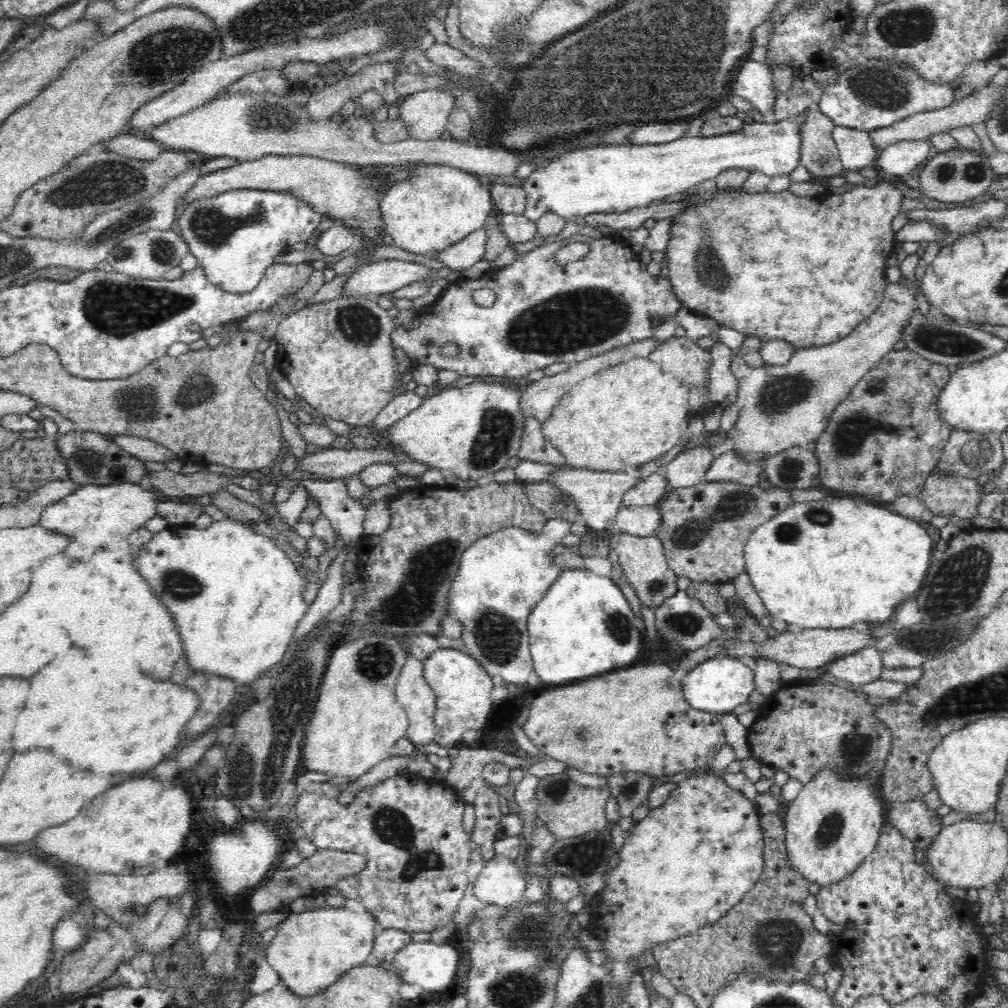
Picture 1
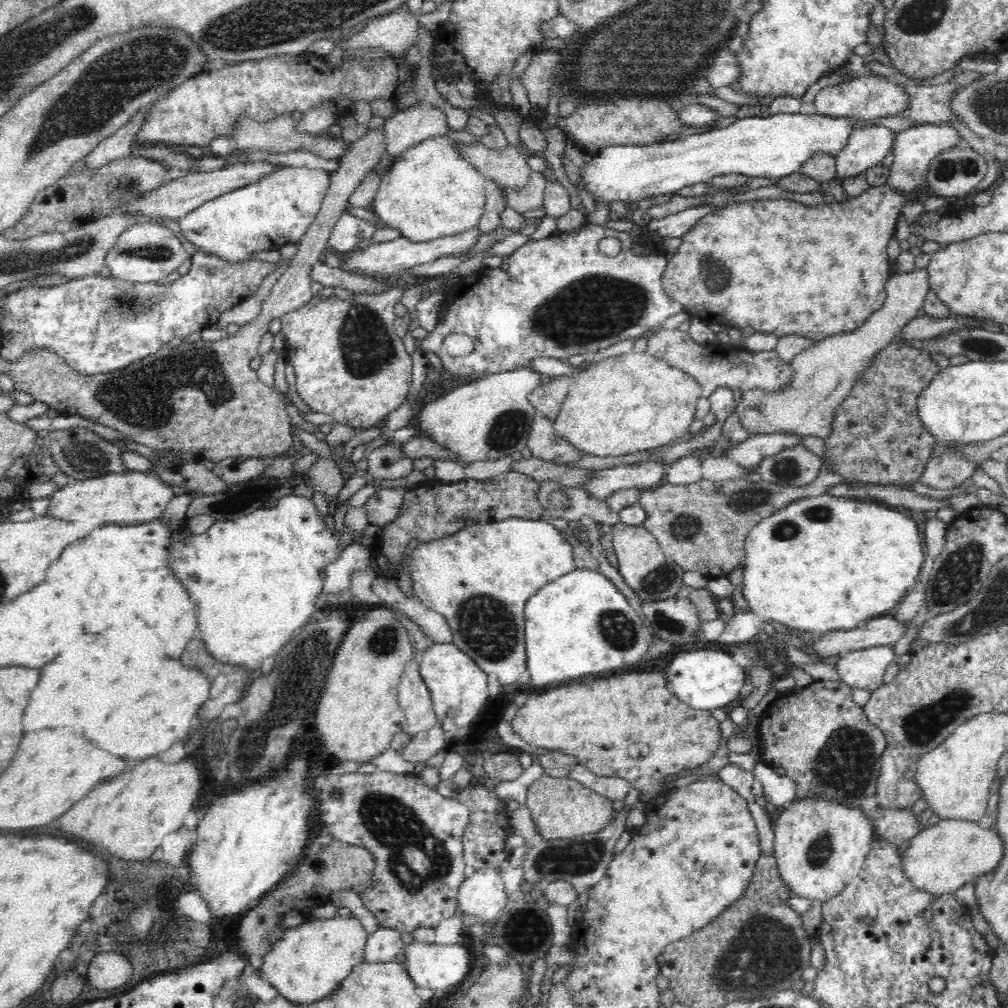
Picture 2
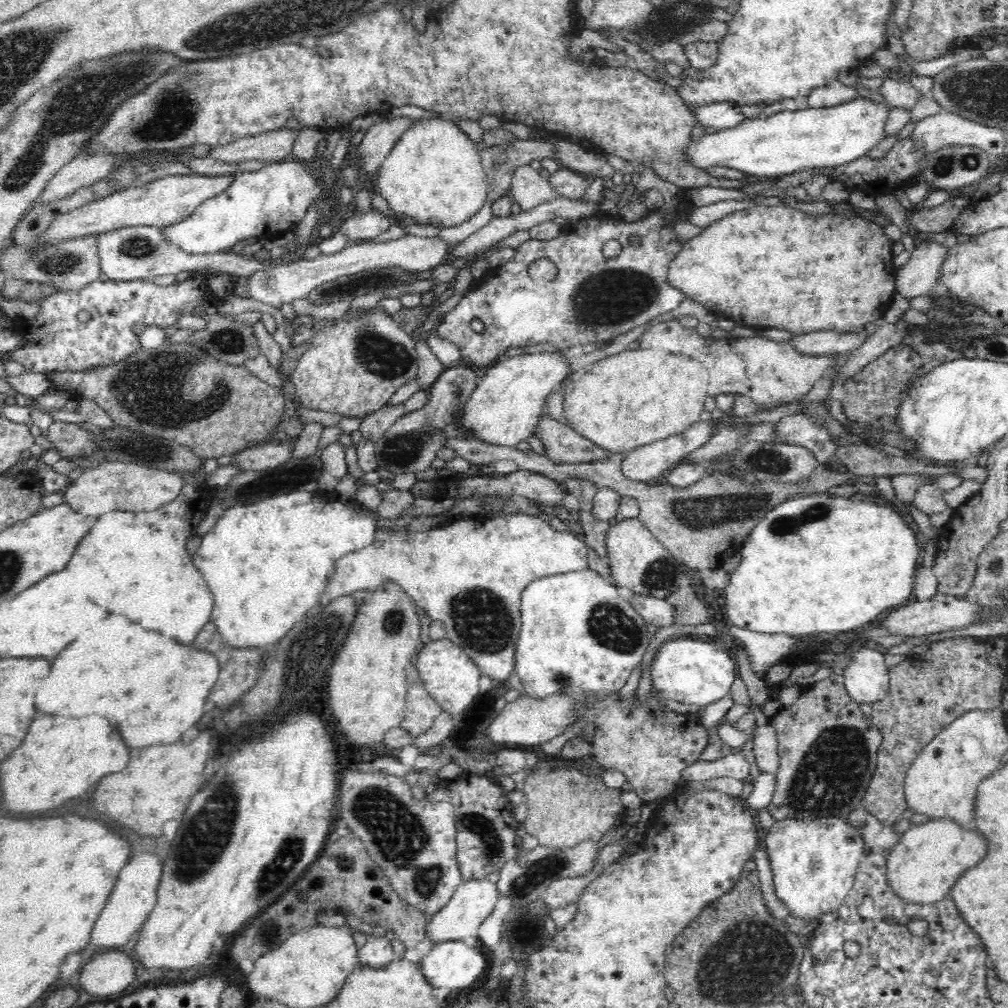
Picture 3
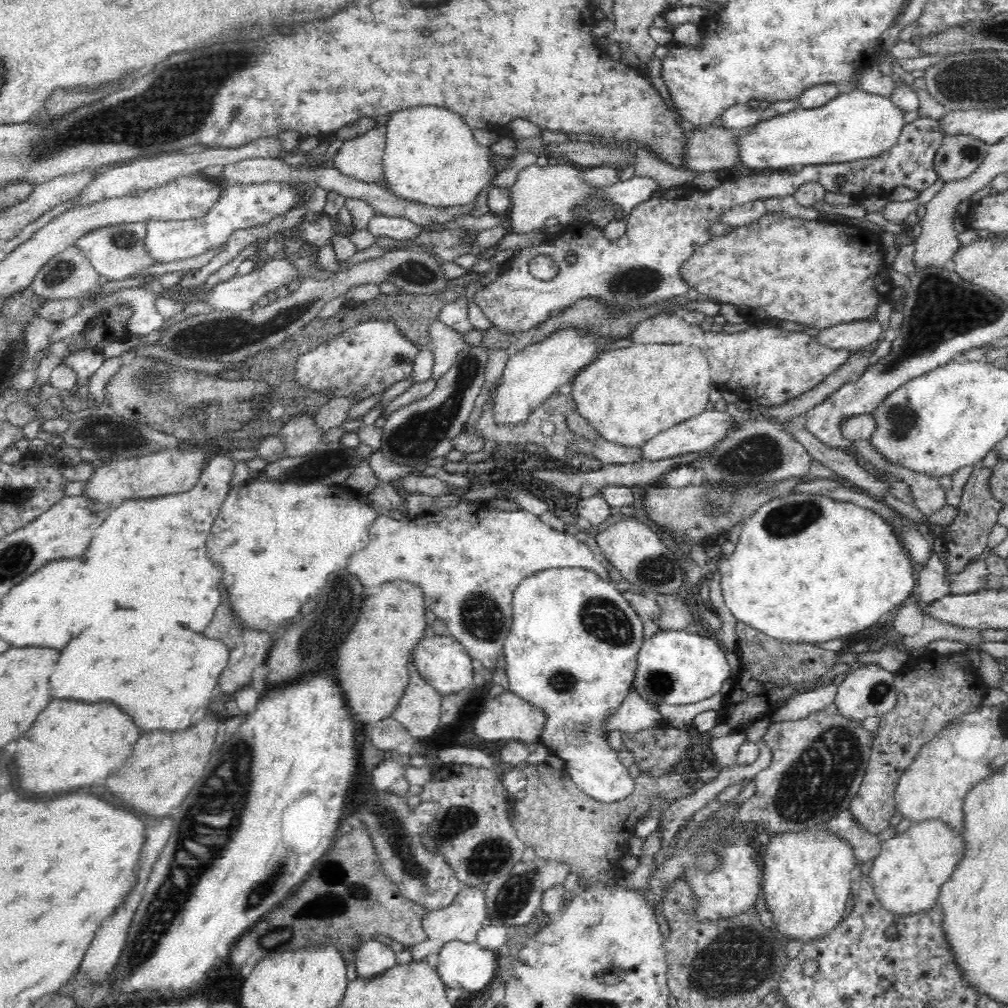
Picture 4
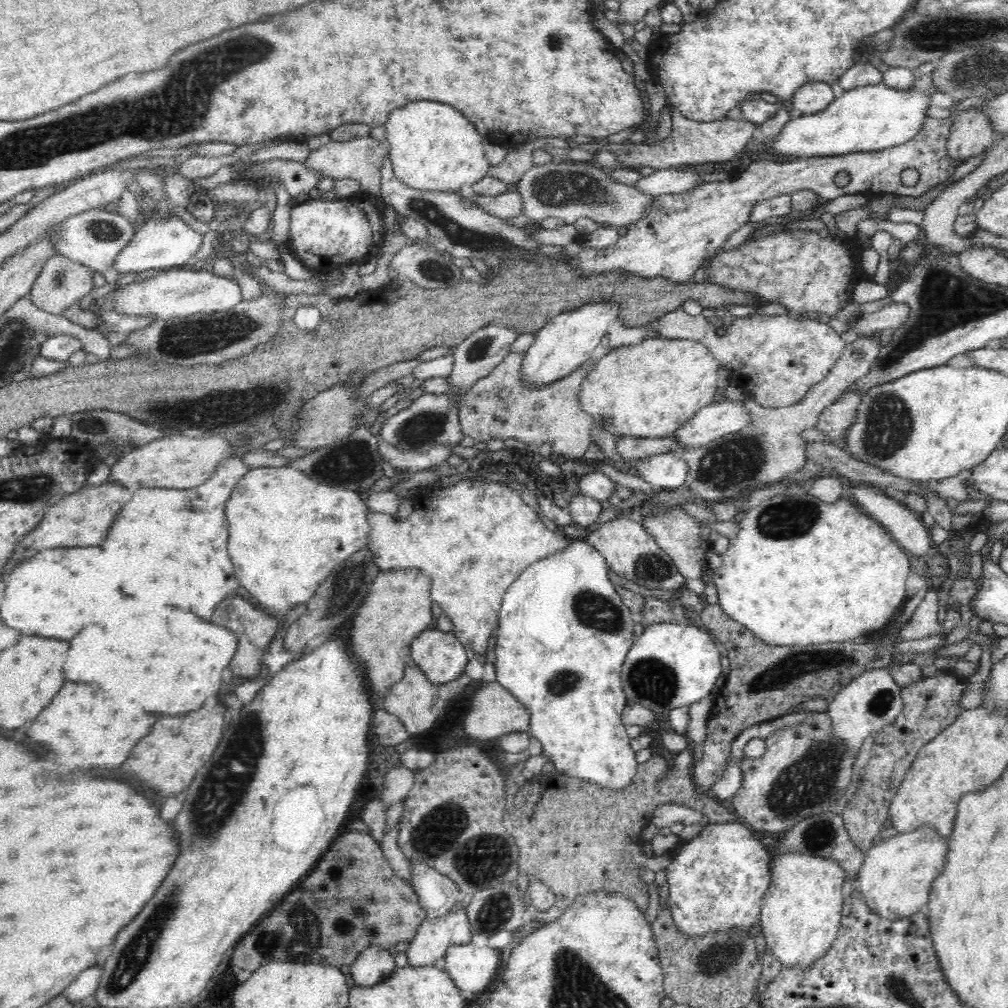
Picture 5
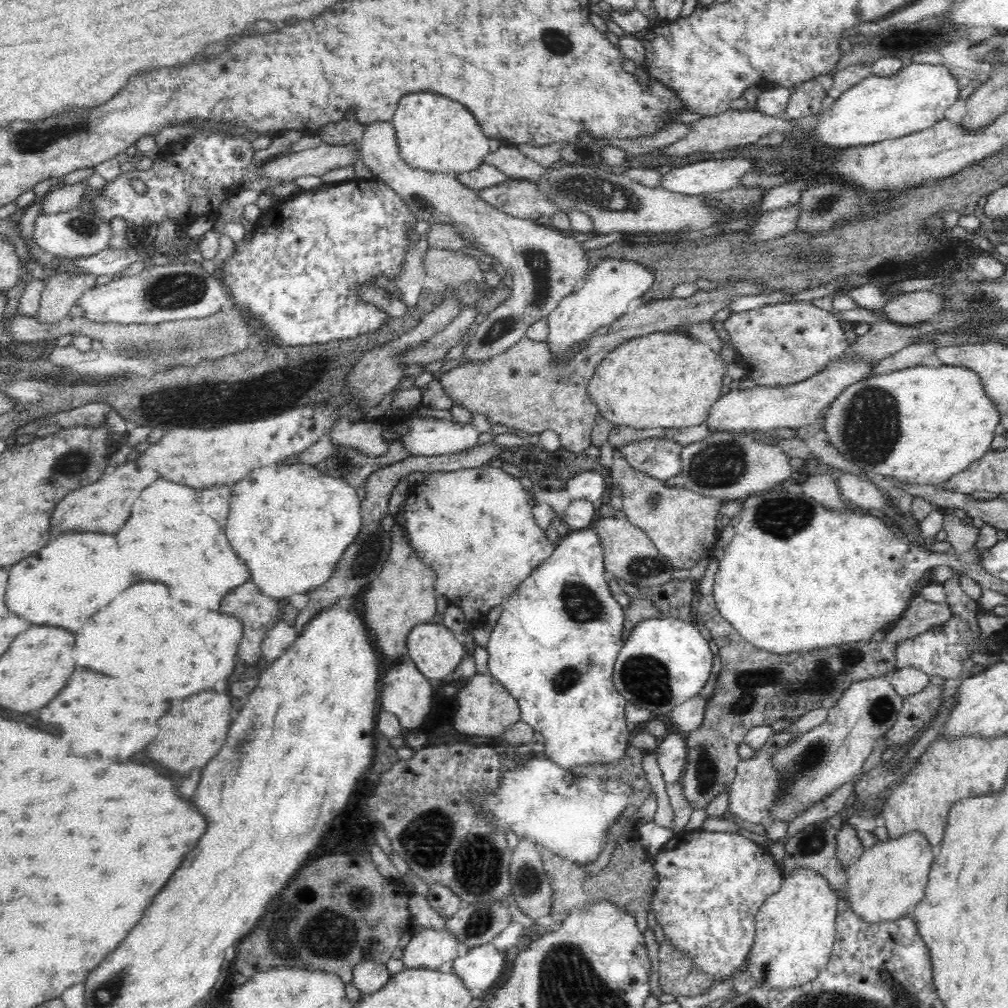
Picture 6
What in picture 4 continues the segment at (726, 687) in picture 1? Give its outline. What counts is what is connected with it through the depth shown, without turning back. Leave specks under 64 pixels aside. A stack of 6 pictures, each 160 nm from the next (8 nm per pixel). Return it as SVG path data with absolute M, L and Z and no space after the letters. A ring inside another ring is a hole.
M660 629L652 637L643 642L638 654L638 666L635 670L633 690L652 706L664 702L670 705L690 704L720 693L724 682L730 679L732 670L726 659L726 649L716 638L710 638L711 633L703 631L689 632L682 630Z

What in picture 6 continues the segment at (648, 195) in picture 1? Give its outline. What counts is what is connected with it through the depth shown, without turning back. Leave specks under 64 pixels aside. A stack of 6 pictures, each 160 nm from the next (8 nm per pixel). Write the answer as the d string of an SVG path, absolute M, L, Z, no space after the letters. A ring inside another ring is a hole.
M912 59L912 62L905 63L903 70L896 76L879 77L872 74L843 92L836 100L832 112L822 116L820 124L814 130L814 136L826 144L842 146L842 148L874 145L882 141L906 137L930 128L948 116L951 107L959 100L958 96L960 96L960 83L948 68L942 67L942 65L914 63L914 59Z

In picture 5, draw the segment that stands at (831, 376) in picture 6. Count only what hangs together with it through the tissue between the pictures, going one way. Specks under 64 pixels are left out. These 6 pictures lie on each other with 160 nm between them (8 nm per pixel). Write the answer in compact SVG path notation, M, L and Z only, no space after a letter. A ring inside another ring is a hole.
M721 398L698 410L684 426L673 432L671 440L680 447L679 452L702 449L717 438L742 430L748 422L744 401Z

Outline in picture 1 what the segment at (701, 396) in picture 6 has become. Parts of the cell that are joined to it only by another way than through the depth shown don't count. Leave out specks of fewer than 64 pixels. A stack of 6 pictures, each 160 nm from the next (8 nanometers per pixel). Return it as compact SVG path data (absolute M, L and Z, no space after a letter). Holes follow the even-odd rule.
M649 357L633 358L573 385L552 414L541 422L541 434L571 468L624 473L680 445L692 417L688 408L688 383L664 372Z

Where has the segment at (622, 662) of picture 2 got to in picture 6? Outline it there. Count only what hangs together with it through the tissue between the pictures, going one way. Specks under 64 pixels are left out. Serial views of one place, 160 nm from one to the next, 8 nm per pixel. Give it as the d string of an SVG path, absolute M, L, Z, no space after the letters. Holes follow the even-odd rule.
M595 526L582 529L574 529L570 531L565 537L559 539L556 548L553 553L549 555L544 562L537 566L532 574L528 575L523 582L513 591L513 594L503 602L502 611L497 622L493 626L490 638L486 644L488 653L487 667L489 673L500 681L504 688L508 689L508 692L516 698L521 710L521 720L532 726L534 731L542 732L544 736L544 742L538 747L539 754L544 754L548 760L554 760L556 764L560 764L562 768L574 768L578 764L584 764L584 766L602 766L598 762L614 762L616 765L620 764L624 758L626 758L626 746L631 746L631 738L633 732L630 728L626 728L628 722L625 719L625 706L628 703L627 700L616 690L614 686L613 668L620 652L623 648L624 640L622 639L622 631L626 624L626 614L624 607L614 597L612 597L611 588L606 582L604 573L607 571L602 545L600 544L600 537L596 534Z

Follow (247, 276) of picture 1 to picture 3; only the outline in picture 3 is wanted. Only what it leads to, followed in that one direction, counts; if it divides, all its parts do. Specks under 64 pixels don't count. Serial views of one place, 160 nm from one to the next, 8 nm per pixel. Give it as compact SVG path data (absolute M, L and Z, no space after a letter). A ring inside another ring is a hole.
M291 159L278 161L278 164L268 162L265 167L257 171L244 171L235 175L231 185L218 196L201 203L188 218L163 228L166 239L188 254L207 254L226 252L233 244L248 237L256 237L258 241L264 242L292 232L296 224L302 220L308 206L322 192L322 182L314 178L304 165L302 162Z

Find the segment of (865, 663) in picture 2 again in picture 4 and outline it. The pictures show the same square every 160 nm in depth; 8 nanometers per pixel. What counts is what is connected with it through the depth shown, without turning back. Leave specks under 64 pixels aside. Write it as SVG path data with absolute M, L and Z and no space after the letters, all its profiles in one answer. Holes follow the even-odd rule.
M870 663L856 665L848 672L843 682L838 685L835 703L840 713L860 721L868 716L878 716L893 710L896 706L897 692L894 684L894 673L884 667Z

